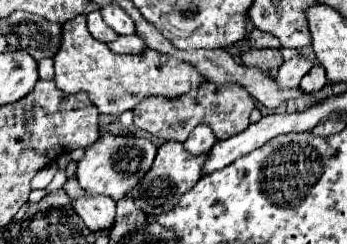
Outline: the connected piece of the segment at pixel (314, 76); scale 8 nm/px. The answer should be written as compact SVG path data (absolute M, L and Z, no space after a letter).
M315 65L299 83L299 87L305 91L305 93L317 93L323 85L327 83L327 77L325 77L325 69L321 69L321 65Z

